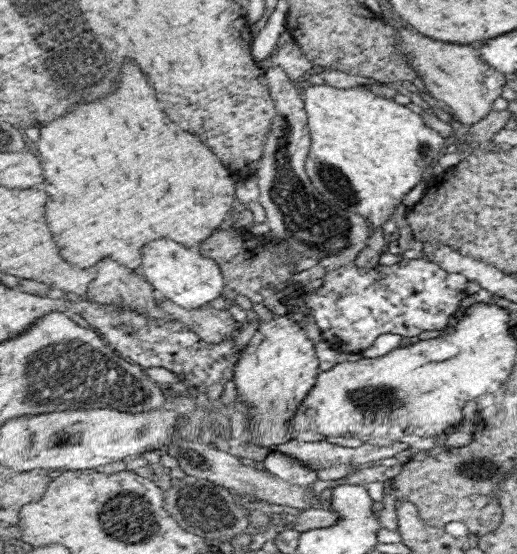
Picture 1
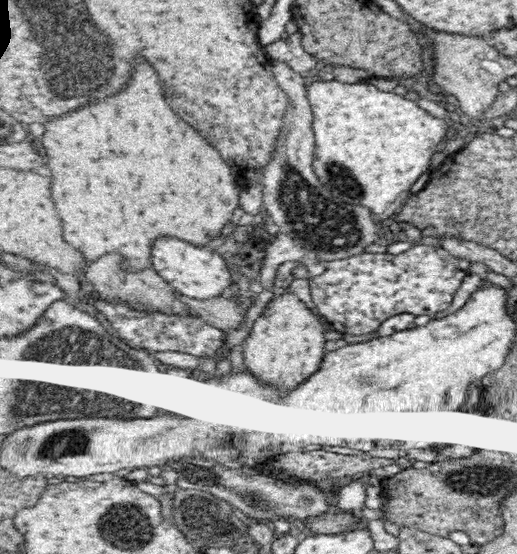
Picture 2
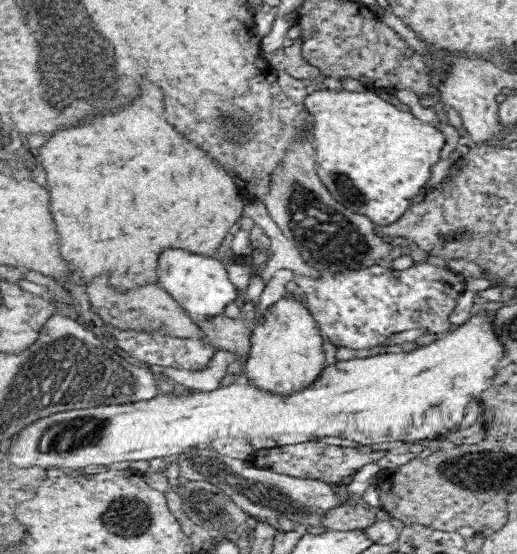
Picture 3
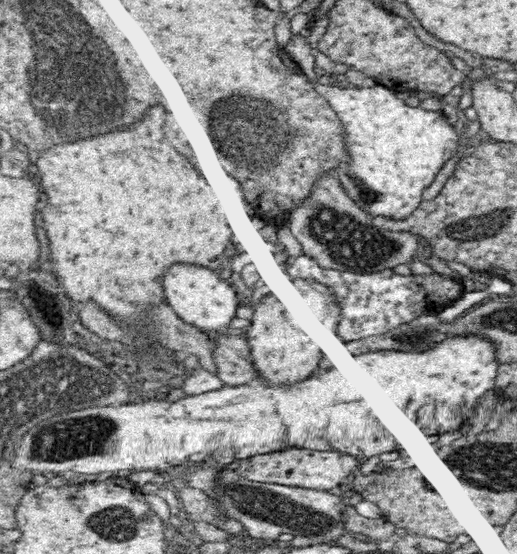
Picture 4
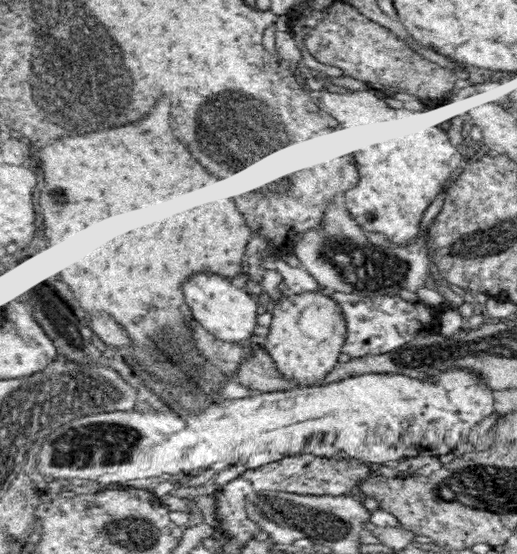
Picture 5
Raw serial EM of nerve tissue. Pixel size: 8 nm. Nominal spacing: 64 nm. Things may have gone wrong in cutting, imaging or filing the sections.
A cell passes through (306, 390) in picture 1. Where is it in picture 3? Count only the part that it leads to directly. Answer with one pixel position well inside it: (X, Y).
(288, 354)

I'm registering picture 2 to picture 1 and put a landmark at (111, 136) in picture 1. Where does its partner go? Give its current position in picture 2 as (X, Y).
(113, 127)

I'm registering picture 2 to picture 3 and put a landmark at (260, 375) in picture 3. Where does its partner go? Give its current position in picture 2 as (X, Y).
(263, 358)

